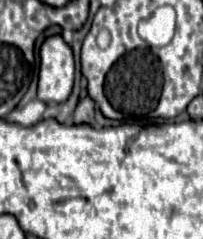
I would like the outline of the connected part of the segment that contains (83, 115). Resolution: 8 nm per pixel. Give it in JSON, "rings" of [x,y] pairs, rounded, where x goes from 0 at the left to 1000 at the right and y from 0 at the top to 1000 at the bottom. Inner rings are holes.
{"rings":[[[443,410],[394,418],[394,435],[365,460],[355,510],[365,519],[453,519],[463,510],[463,427]]]}

